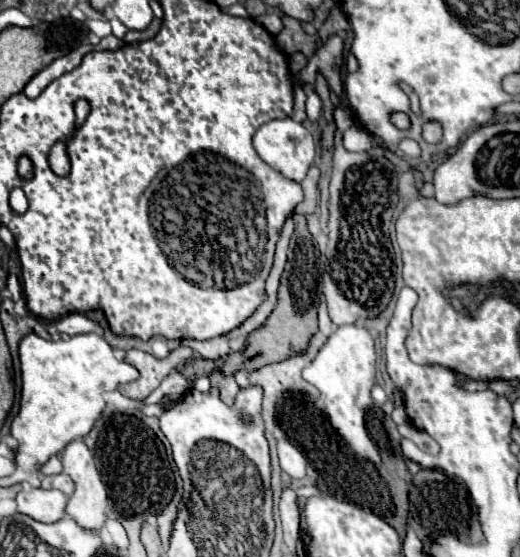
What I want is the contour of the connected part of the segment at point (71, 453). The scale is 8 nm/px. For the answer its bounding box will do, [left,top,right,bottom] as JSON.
[63,439,107,531]

